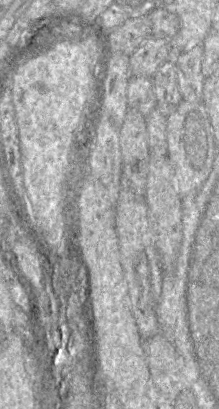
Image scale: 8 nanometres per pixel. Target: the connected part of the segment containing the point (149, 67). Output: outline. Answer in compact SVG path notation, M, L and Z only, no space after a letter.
M148 37L130 56L131 75L152 78L159 66L172 58L169 40Z

